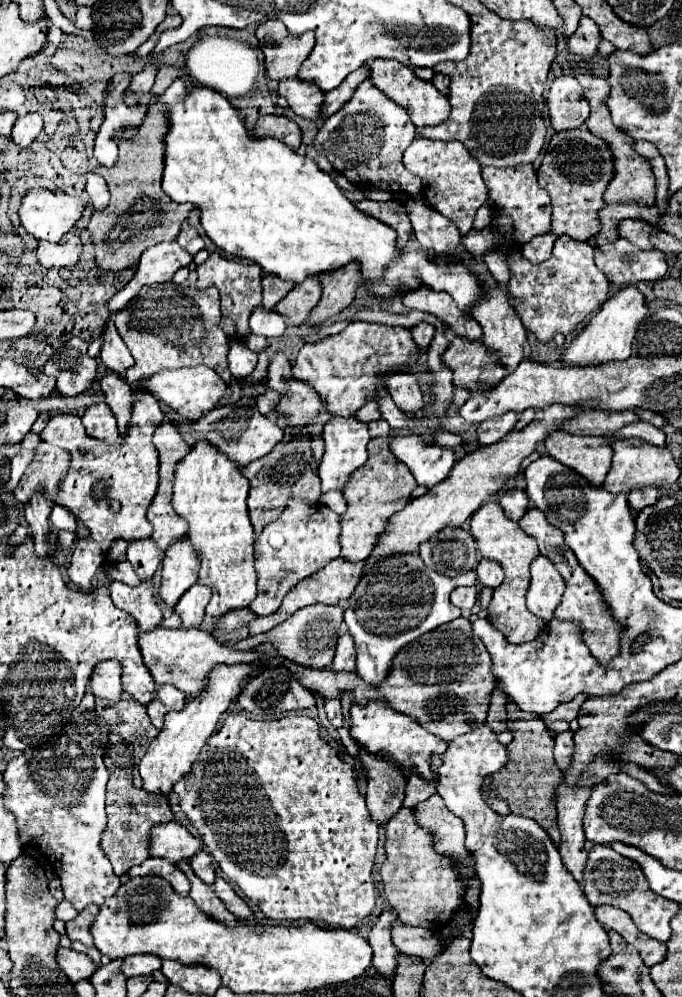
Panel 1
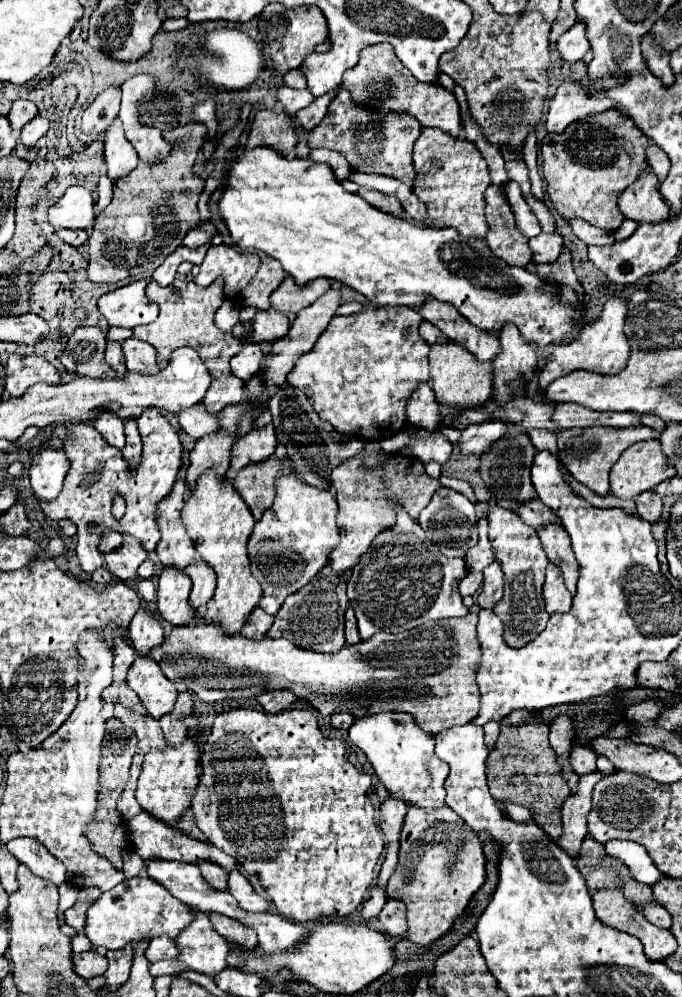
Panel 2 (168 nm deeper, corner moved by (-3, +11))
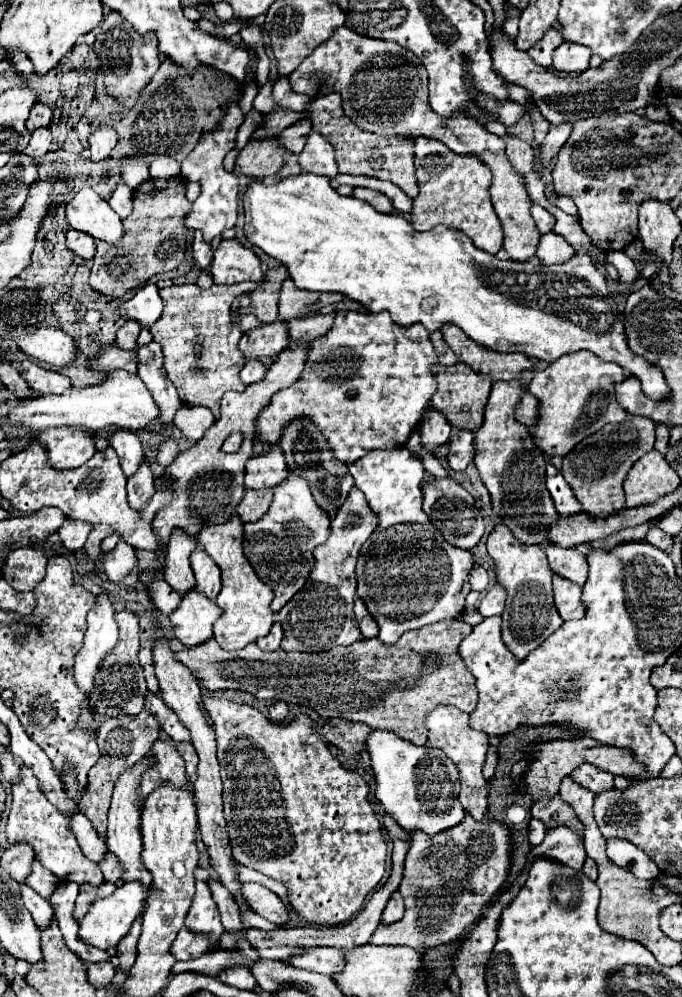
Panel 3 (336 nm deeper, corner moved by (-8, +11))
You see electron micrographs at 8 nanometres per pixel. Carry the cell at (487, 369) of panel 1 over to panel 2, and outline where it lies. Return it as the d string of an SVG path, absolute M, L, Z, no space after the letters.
M445 341L431 345L429 367L431 367L431 385L439 403L455 407L475 407L491 397L493 391L491 363L477 363L477 357L467 353L467 349L461 349L461 345L457 343Z

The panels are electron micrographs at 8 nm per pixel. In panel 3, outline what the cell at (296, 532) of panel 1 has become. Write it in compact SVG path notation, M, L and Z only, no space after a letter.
M288 471L288 479L274 489L274 501L268 509L268 513L254 521L254 523L244 523L244 555L254 567L256 575L274 591L274 601L272 601L272 611L280 611L306 583L312 567L314 567L314 547L324 543L330 535L330 517L316 505L308 481L302 477L296 477L292 471Z

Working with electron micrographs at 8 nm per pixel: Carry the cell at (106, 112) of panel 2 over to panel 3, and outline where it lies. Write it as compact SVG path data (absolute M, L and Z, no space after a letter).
M98 125L90 135L90 159L102 161L108 159L110 151L116 145L116 129L110 125Z

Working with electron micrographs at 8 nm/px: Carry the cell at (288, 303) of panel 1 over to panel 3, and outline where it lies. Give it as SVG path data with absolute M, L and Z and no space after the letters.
M286 279L280 291L280 319L294 319L306 313L316 313L330 303L340 303L344 297L340 293L312 293L302 291L294 285L294 281Z

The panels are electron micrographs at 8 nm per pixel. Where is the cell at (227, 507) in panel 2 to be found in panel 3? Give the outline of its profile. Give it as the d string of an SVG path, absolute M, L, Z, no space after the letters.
M234 515L228 523L202 529L202 533L198 535L202 549L218 563L222 571L222 591L218 593L216 605L224 611L224 615L214 625L214 639L226 651L242 649L248 643L254 643L258 637L266 637L266 633L270 633L270 627L274 625L274 611L270 609L274 593L266 583L258 579L242 553L242 527L244 523Z

